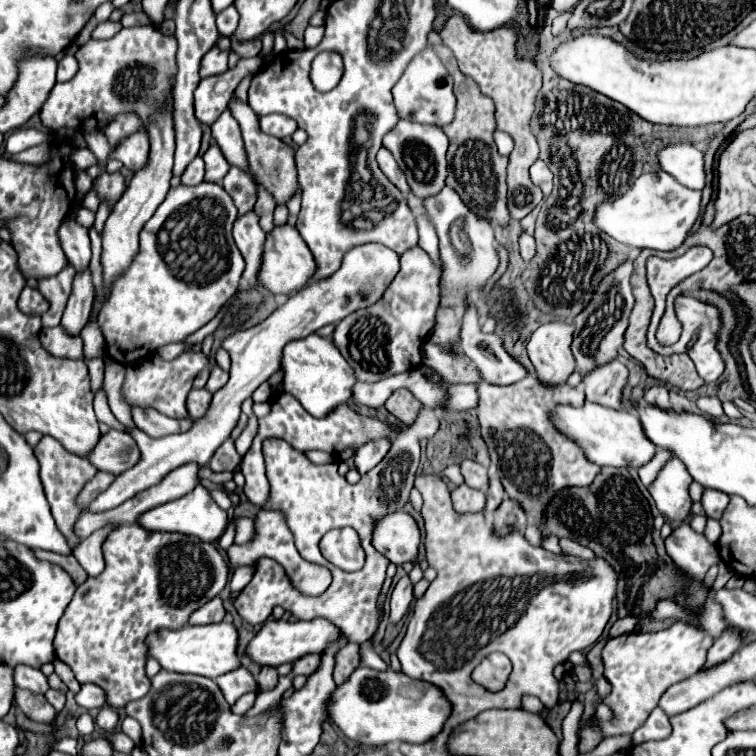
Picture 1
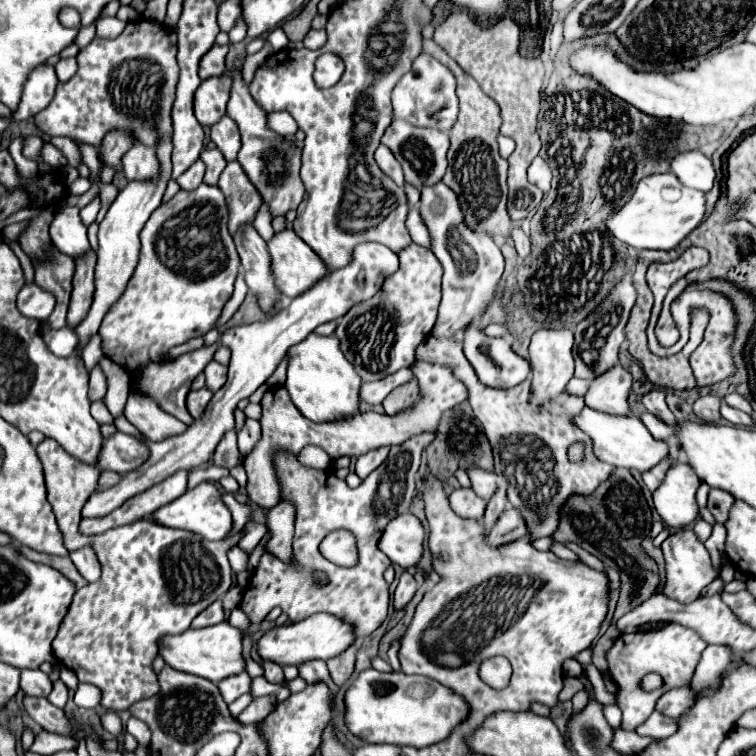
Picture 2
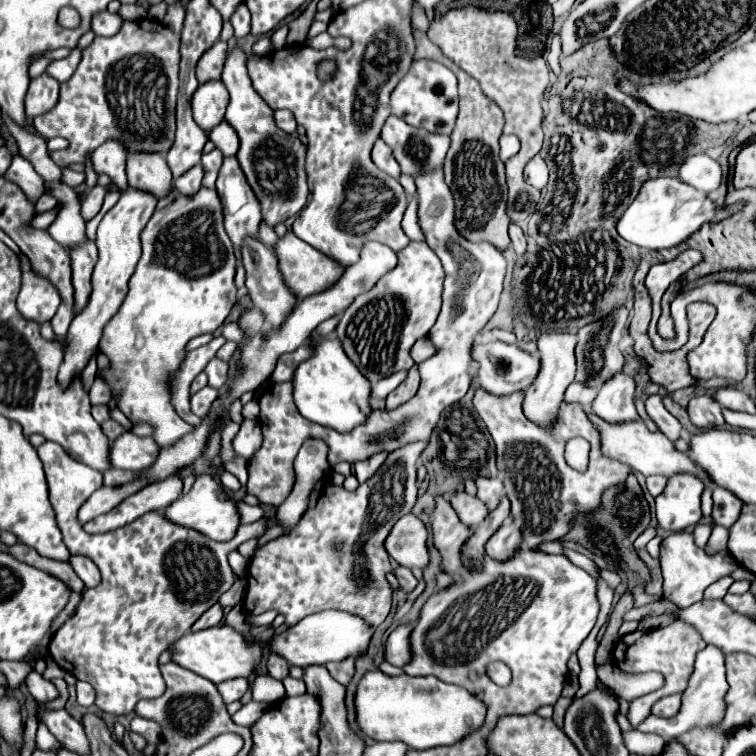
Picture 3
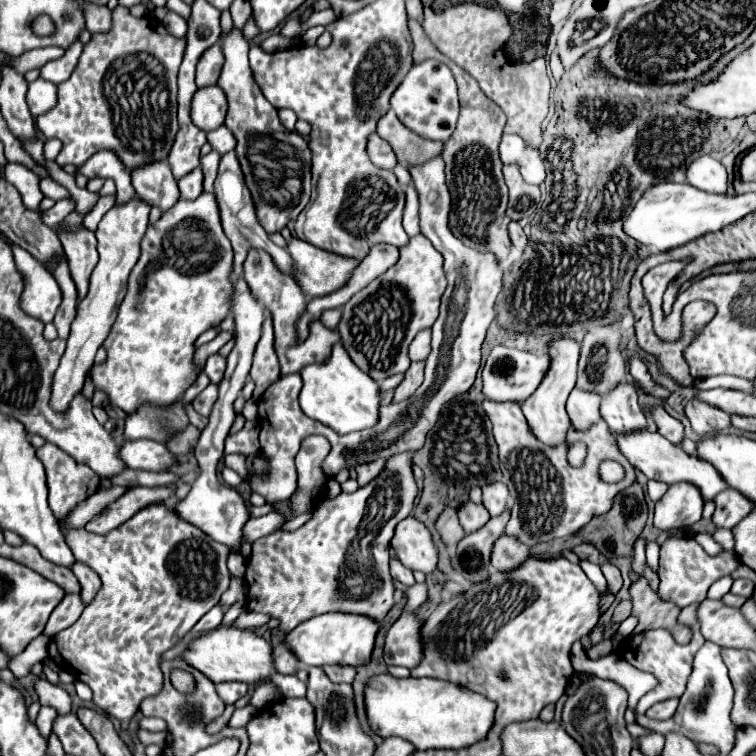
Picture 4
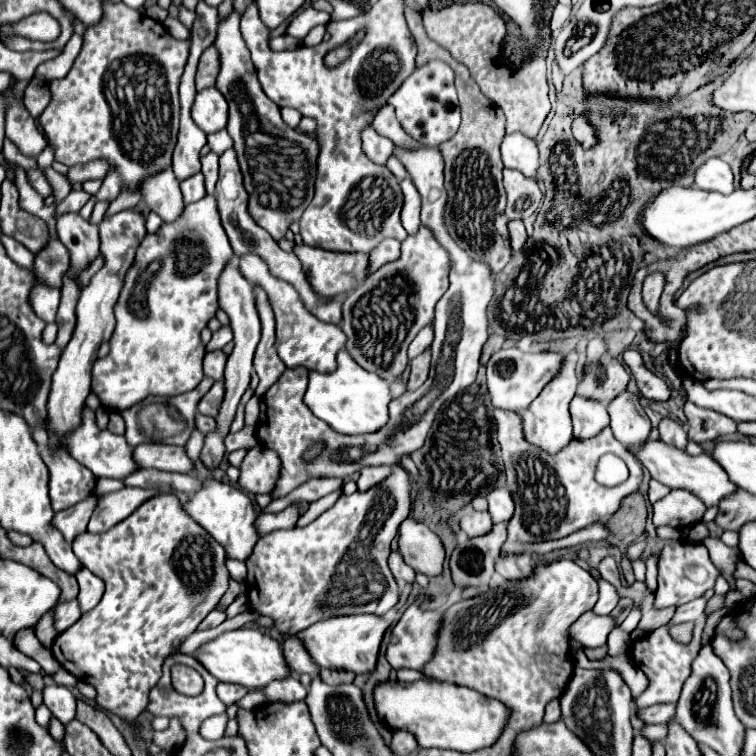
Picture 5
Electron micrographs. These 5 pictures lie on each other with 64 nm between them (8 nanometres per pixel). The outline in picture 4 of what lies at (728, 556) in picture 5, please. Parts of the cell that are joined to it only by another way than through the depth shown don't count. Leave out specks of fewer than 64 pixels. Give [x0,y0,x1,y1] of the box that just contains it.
[694,532,722,556]

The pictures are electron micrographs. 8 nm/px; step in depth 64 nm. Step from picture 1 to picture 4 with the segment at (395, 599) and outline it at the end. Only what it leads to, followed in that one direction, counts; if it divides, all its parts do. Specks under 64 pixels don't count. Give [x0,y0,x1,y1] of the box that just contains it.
[390,558,416,586]

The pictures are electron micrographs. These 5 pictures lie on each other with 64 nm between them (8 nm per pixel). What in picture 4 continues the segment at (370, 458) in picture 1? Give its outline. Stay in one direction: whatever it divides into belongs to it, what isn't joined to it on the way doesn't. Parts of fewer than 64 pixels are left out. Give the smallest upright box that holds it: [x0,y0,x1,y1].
[356,458,386,486]

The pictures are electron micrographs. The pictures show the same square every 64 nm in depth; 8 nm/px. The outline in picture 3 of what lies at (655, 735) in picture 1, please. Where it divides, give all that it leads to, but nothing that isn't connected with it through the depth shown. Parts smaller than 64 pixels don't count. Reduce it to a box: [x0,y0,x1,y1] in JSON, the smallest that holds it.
[638,646,728,740]

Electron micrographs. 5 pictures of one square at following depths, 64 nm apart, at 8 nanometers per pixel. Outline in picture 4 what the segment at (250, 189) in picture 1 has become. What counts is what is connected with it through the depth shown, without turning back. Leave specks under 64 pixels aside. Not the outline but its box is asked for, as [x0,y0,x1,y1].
[214,152,290,274]

